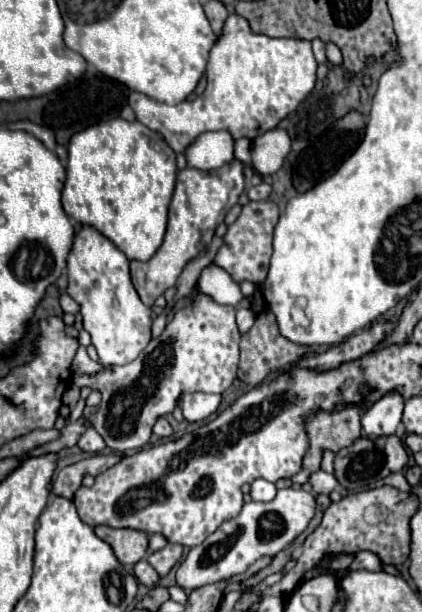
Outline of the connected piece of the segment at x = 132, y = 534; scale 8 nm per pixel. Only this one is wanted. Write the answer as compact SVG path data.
M96 526L94 532L112 546L116 558L122 564L136 564L148 552L148 534L142 530Z

